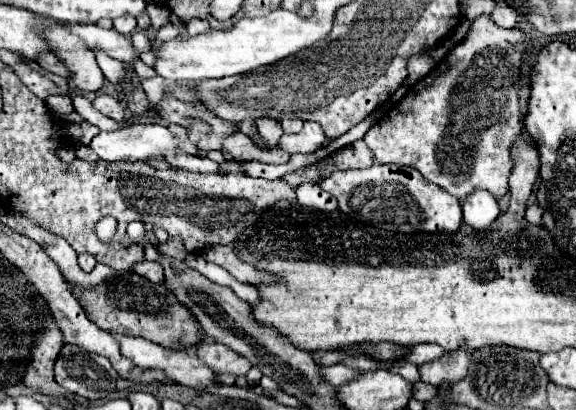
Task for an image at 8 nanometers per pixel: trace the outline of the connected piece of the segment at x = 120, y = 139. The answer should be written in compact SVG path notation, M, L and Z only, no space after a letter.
M130 125L120 131L100 131L88 145L104 161L164 159L160 151L178 149L172 133L162 125Z

